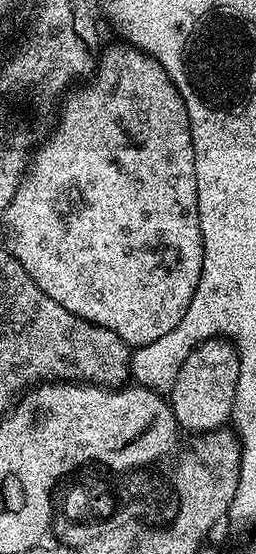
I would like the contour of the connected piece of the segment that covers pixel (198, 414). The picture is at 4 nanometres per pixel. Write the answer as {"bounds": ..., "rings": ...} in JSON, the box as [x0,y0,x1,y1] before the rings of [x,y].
{"bounds":[169,338,239,436],"rings":[[[210,338],[202,342],[199,347],[188,356],[175,377],[175,382],[169,387],[169,401],[173,416],[179,422],[180,431],[188,435],[198,436],[209,434],[213,430],[224,429],[228,425],[235,408],[235,393],[237,392],[237,380],[239,373],[239,353],[225,338]]]}

